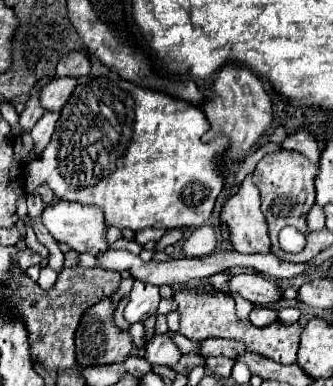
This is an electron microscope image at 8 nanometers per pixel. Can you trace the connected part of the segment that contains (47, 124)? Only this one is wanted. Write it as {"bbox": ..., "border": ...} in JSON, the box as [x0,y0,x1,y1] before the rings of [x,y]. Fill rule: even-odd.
{"bbox":[31,111,59,151],"border":[[[47,111],[39,121],[37,125],[31,129],[31,137],[33,137],[33,143],[35,143],[35,149],[37,151],[43,151],[55,131],[55,123],[59,121],[59,111]]]}

